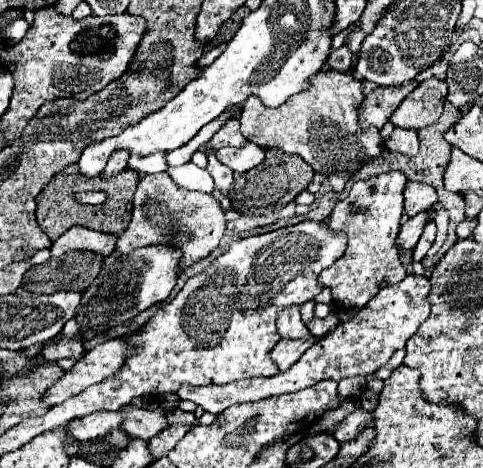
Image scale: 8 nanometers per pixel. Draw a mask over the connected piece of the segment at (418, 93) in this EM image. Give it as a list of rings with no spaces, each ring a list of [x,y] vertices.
[[[437,77],[421,81],[419,87],[415,87],[413,93],[407,95],[405,101],[395,109],[391,123],[395,127],[419,131],[421,127],[427,127],[441,117],[445,97],[447,97],[445,81]]]

